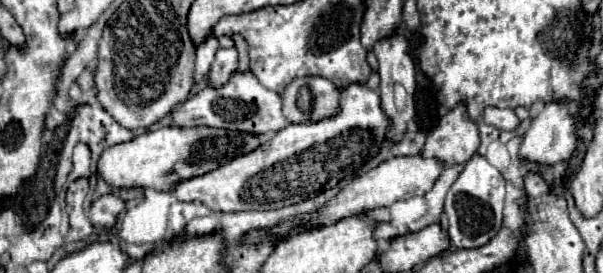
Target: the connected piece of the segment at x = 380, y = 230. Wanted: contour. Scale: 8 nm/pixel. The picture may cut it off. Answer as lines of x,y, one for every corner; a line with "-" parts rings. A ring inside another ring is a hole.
376,223
374,227
374,239
378,241
380,249
386,249
388,247
386,241
390,241
396,235
398,235
398,229
392,223

